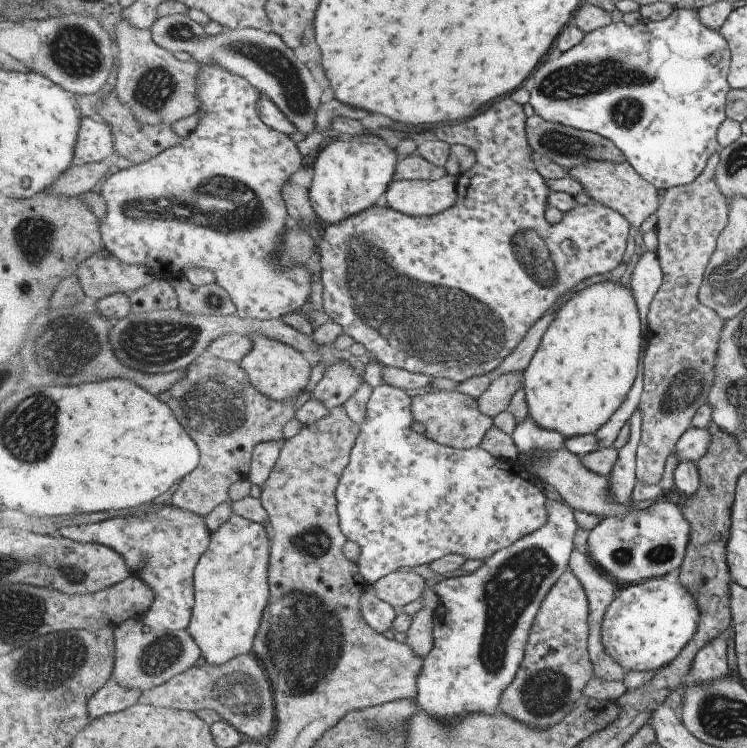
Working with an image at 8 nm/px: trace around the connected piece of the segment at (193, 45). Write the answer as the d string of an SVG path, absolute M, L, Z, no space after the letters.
M184 14L161 17L150 31L153 33L154 41L172 53L187 52L198 63L209 65L213 62L234 75L246 78L263 95L271 98L303 134L311 134L311 132L316 131L318 112L323 105L322 96L326 90L315 82L311 70L297 58L295 50L283 40L280 34L273 32L273 30L242 28L225 29L218 35L209 36L205 30L205 25L198 24L193 18Z

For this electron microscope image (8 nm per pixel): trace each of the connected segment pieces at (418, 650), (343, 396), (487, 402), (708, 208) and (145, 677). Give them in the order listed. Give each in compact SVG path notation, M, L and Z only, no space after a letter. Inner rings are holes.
M426 587L426 592L421 598L424 600L424 608L413 615L413 625L406 633L406 643L412 647L416 656L422 659L434 649L434 624L440 603L440 596L435 590L427 589Z
M339 360L326 372L323 380L310 392L309 397L322 402L329 410L347 406L347 402L362 385L362 374L348 362Z
M509 373L492 380L489 388L478 398L483 414L496 417L507 411L515 393L523 386L521 373Z
M715 153L706 169L690 185L675 187L662 192L662 204L658 210L658 246L656 252L664 270L663 284L655 295L648 314L649 346L644 362L644 391L638 410L642 414L642 437L636 462L638 480L645 484L659 484L665 470L667 458L678 445L679 439L692 426L698 410L708 404L708 396L714 381L715 359L718 353L720 334L727 320L722 319L712 307L705 306L699 298L705 281L705 273L714 252L718 248L722 231L730 220L730 200L723 194L718 181L717 167L720 153Z
M131 619L114 628L116 661L111 678L124 687L148 691L169 682L193 668L202 655L202 648L188 630L165 629L145 632L141 619Z

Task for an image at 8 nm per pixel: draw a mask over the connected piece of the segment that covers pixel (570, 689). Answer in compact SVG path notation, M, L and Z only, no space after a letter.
M568 570L554 584L554 588L547 593L546 600L539 609L534 628L530 632L530 642L526 648L522 666L502 698L501 713L535 729L551 729L558 725L573 712L579 698L585 692L587 684L591 682L593 676L596 676L590 655L589 640L590 599L583 583L578 579L578 575Z

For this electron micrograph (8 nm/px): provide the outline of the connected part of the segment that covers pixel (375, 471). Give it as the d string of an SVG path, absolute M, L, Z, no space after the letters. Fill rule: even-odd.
M381 384L375 388L367 405L365 422L360 426L358 440L350 454L350 465L338 484L338 515L343 532L349 541L356 542L361 547L358 565L362 575L373 586L384 576L399 570L399 568L409 568L409 566L423 566L438 561L447 555L461 555L466 559L477 558L486 561L493 557L501 549L509 549L515 542L521 541L539 529L542 529L548 521L548 499L543 492L543 482L531 473L531 470L519 462L519 460L497 458L489 454L480 446L472 449L458 449L452 446L442 445L435 439L430 439L425 433L418 434L411 428L414 417L414 398L405 392L404 388L393 385Z

